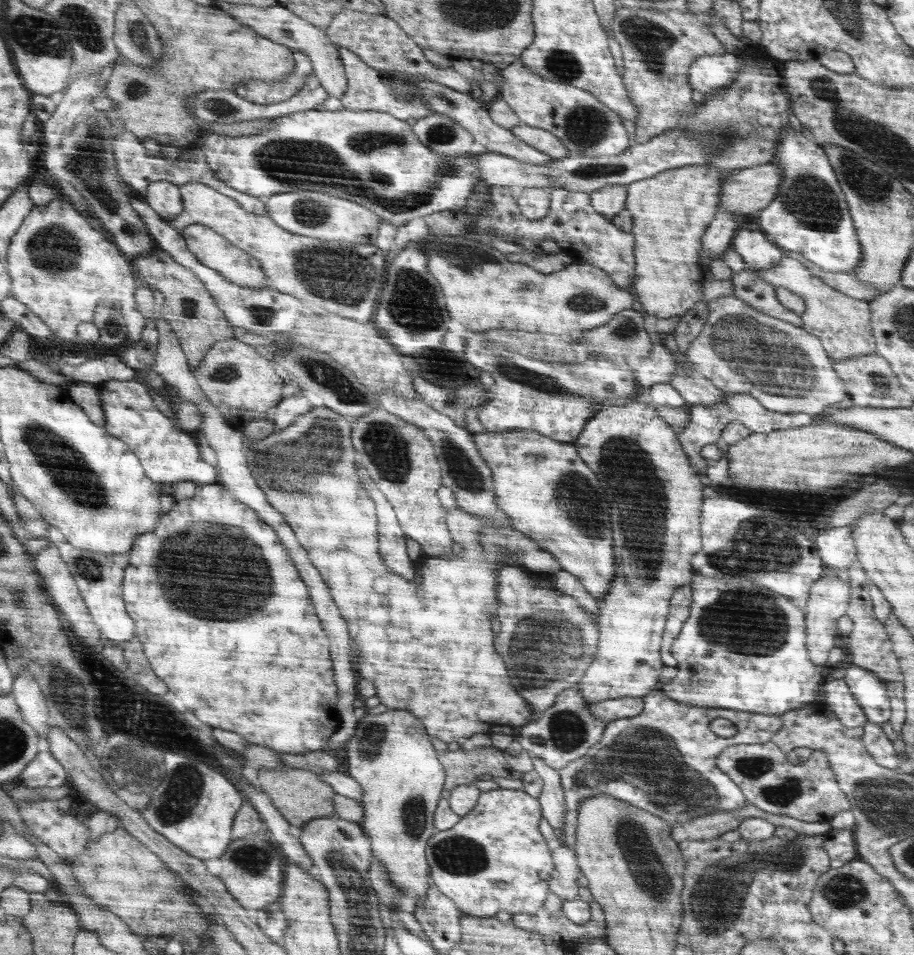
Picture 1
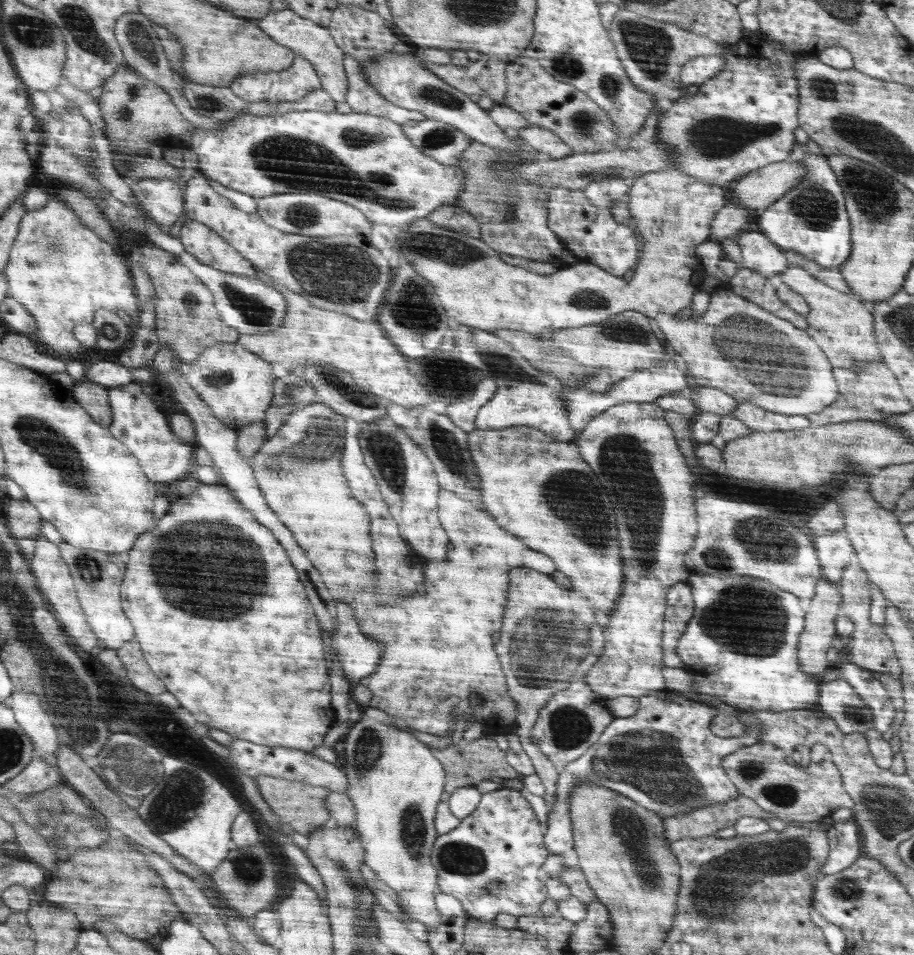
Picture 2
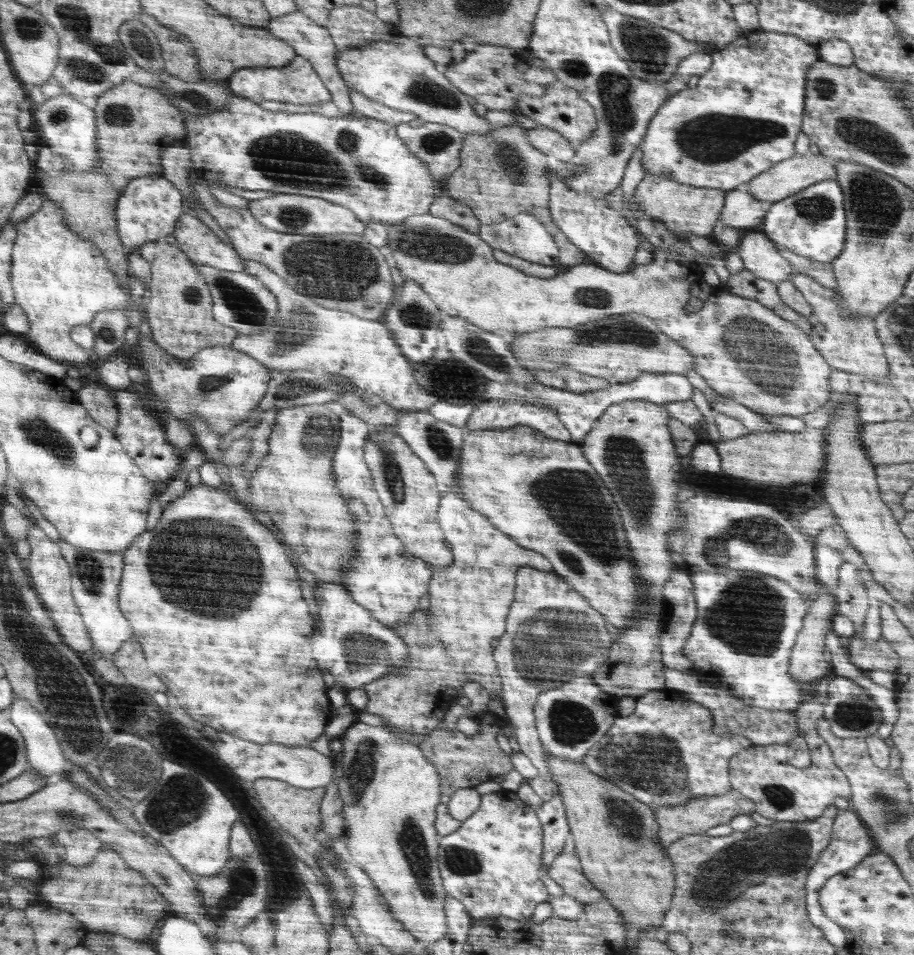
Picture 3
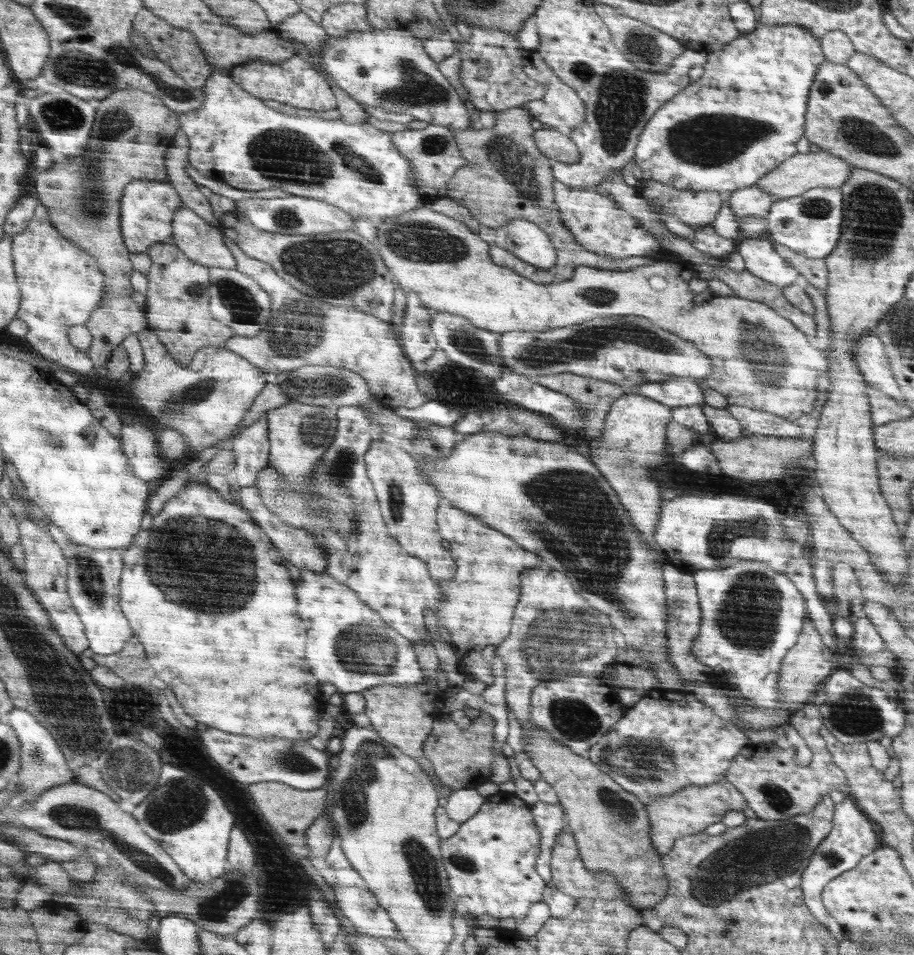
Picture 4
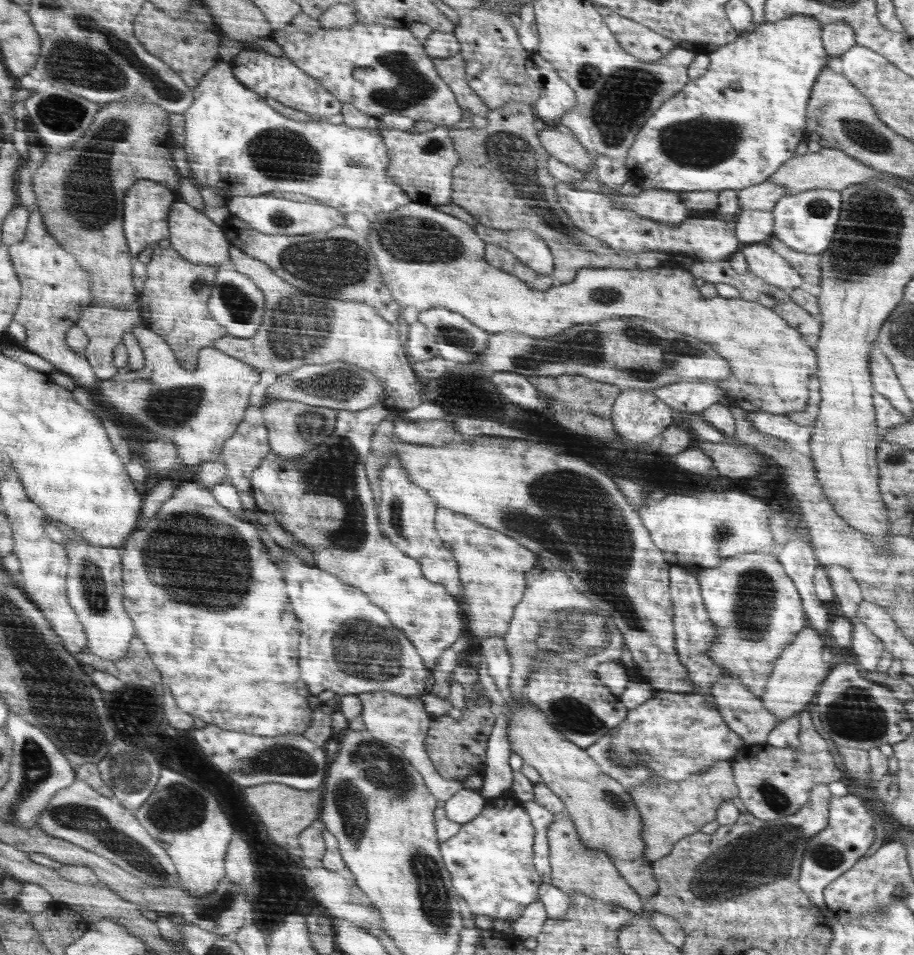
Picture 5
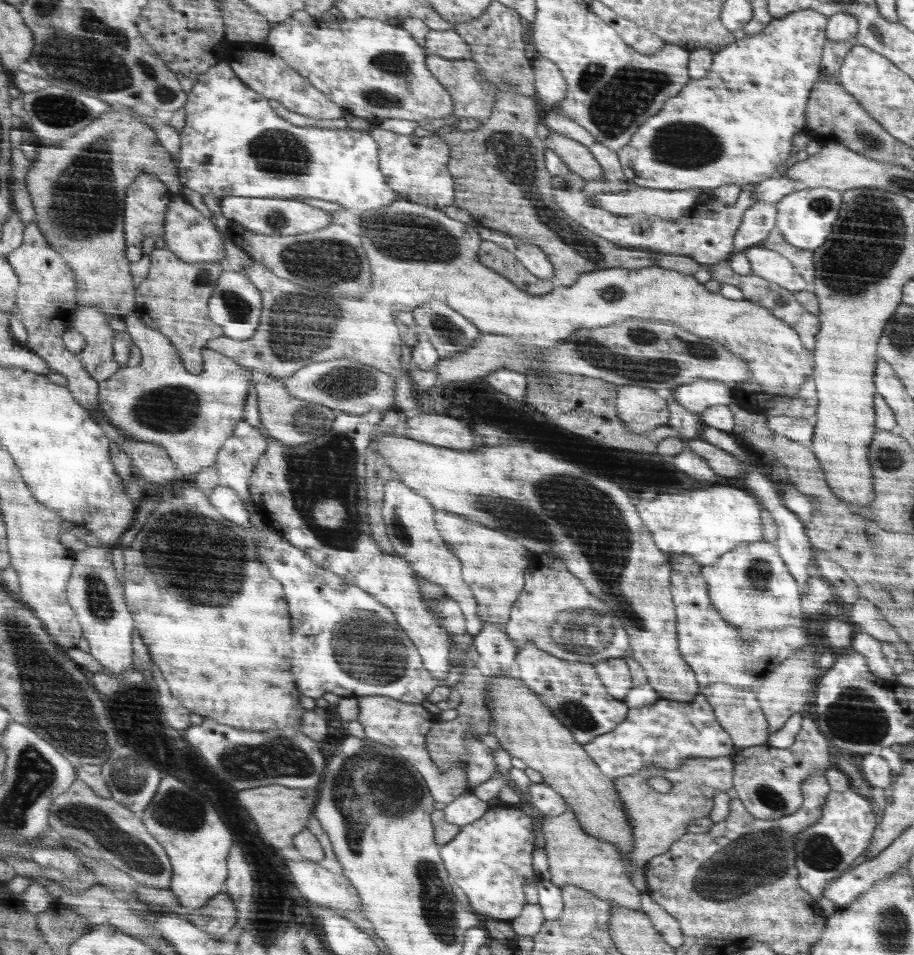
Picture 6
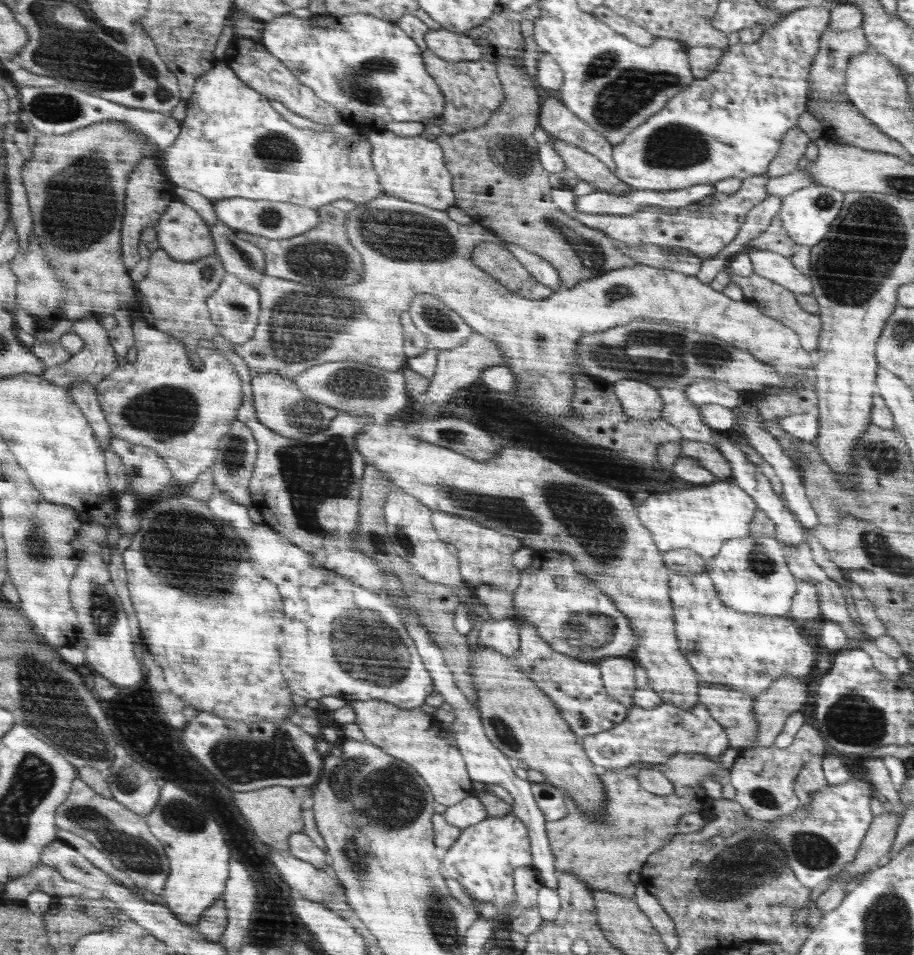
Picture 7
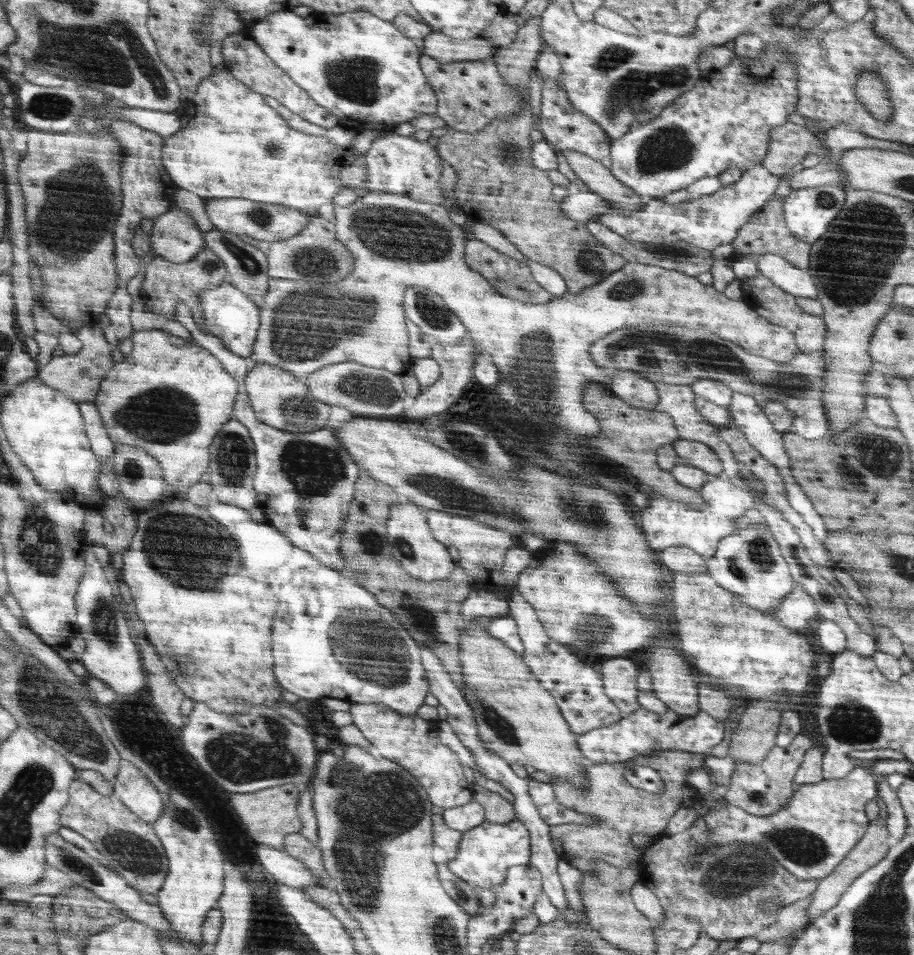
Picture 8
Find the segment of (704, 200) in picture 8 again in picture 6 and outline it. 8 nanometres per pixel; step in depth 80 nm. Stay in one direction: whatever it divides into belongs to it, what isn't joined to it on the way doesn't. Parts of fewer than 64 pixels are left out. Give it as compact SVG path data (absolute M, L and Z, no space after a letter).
M758 184L744 185L737 201L730 206L712 198L697 202L687 209L680 218L671 220L650 216L649 214L618 215L593 205L592 196L586 196L572 189L558 188L553 192L554 200L571 219L577 221L590 232L627 249L647 249L656 252L691 257L699 264L712 265L719 261L727 261L734 251L734 235L740 226L743 214L756 204L754 192Z

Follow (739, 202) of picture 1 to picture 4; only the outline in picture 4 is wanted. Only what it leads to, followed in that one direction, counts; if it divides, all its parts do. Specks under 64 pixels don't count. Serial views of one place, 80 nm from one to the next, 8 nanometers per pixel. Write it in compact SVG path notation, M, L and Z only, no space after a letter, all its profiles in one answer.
M821 151L818 153L809 152L808 154L797 154L791 159L787 159L776 170L764 175L756 186L766 191L768 195L774 197L776 201L782 201L791 197L796 197L810 191L815 187L841 188L845 182L850 180L852 165L832 153Z

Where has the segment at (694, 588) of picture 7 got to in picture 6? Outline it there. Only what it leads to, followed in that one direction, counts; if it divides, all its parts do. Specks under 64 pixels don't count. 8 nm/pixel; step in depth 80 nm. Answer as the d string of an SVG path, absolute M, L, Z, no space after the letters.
M674 571L673 604L678 604L678 640L682 640L682 656L690 660L690 669L694 668L693 672L698 672L698 684L701 684L701 690L709 684L724 682L756 690L762 684L766 672L772 674L778 668L778 664L788 660L798 648L806 646L804 634L800 636L800 628L790 626L784 628L782 632L762 630L762 636L758 636L758 640L750 648L742 648L740 636L736 632L738 627L724 622L722 615L708 600L706 588L708 585L701 574L689 577Z

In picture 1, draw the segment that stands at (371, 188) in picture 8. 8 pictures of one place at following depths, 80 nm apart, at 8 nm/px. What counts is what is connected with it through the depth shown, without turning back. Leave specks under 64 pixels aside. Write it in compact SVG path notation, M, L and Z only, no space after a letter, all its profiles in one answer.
M430 113L426 118L411 122L414 136L442 158L456 158L470 154L474 144L473 134L460 124L440 113Z

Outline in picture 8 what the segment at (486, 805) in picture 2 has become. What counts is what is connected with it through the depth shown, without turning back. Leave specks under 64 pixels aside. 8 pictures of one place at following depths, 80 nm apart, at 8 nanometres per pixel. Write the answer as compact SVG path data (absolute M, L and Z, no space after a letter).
M518 819L506 824L484 822L471 828L461 838L460 848L453 859L446 859L447 867L468 885L478 889L487 888L496 893L506 880L510 867L529 864L532 858L532 839L529 831Z

